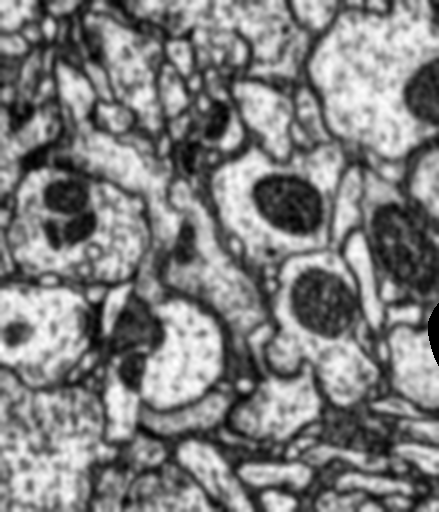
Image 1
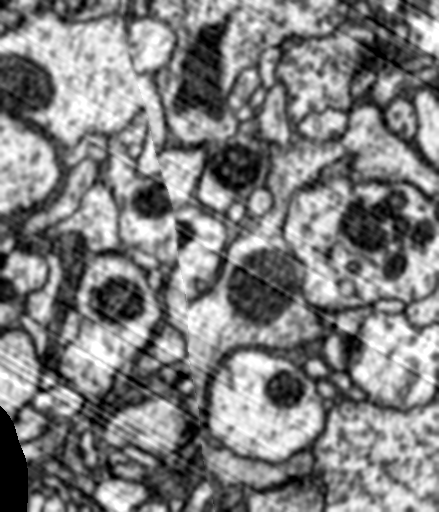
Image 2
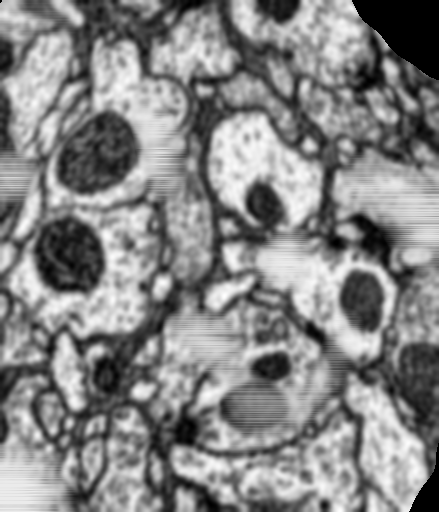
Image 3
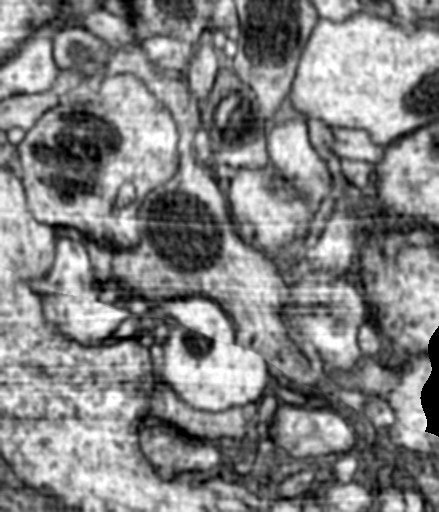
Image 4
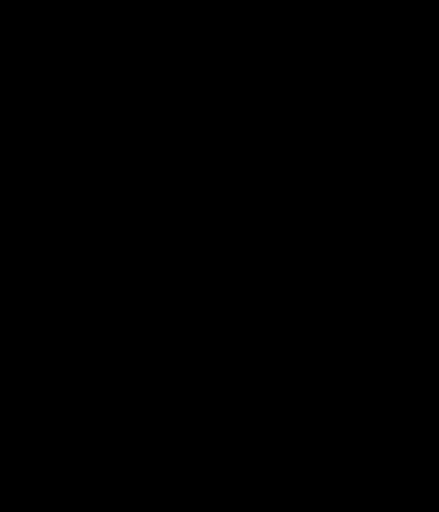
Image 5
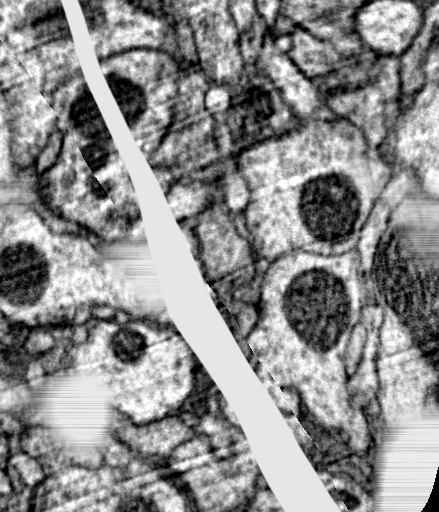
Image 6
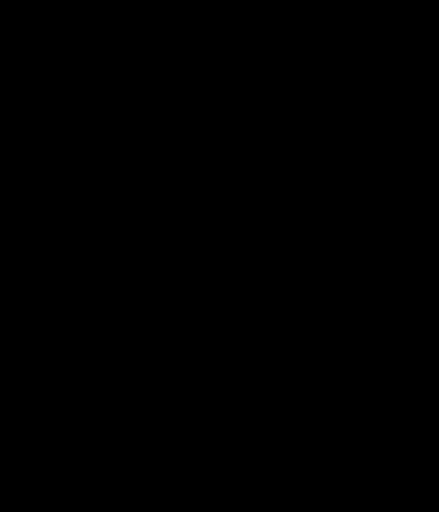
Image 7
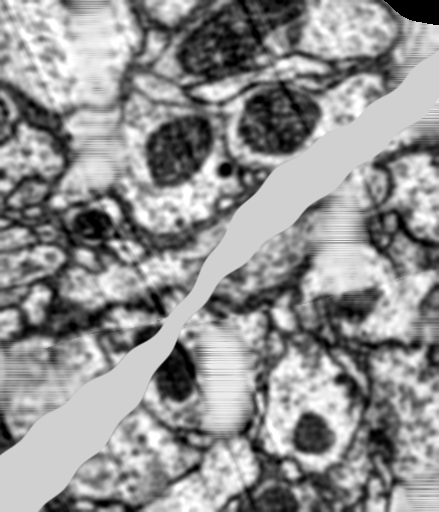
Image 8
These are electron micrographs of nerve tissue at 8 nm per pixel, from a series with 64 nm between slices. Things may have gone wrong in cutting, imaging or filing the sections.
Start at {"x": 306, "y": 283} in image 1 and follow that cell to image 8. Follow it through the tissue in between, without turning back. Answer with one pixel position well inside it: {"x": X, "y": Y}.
{"x": 277, "y": 125}

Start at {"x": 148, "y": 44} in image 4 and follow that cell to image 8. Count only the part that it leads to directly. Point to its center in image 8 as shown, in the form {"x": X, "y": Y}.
{"x": 125, "y": 455}

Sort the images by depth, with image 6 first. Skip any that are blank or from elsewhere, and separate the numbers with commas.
6, 3, 8, 1, 2, 4

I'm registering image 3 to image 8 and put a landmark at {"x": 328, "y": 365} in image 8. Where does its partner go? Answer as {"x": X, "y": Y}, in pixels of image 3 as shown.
{"x": 311, "y": 257}

